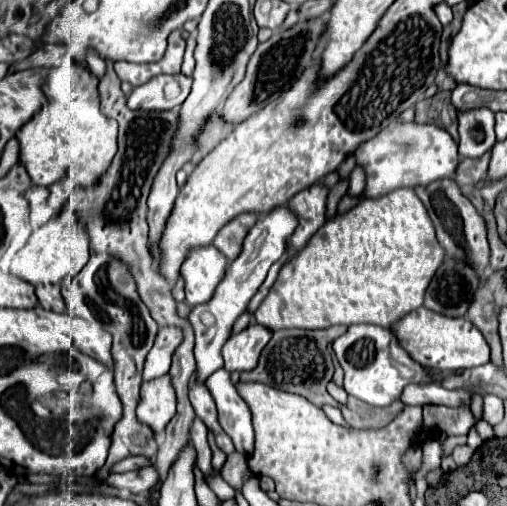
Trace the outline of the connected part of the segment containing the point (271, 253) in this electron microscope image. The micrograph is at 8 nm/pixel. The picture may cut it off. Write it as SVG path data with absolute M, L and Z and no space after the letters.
M280 206L278 210L264 214L258 220L258 224L254 224L254 228L248 232L242 254L228 266L226 278L222 280L222 286L218 286L218 294L214 294L214 298L210 302L206 302L206 306L192 308L188 320L196 334L194 356L196 356L196 382L198 384L204 384L210 374L214 374L216 370L222 368L220 348L232 336L232 326L234 326L236 318L248 308L248 302L258 292L270 266L286 254L286 240L294 232L296 224L298 222L296 222L294 214L286 206Z

